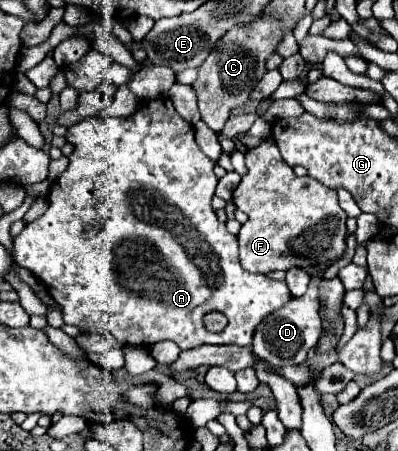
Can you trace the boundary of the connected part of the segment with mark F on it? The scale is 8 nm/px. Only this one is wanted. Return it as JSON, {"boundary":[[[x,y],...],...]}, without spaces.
{"boundary":[[[272,139],[250,149],[246,153],[248,173],[242,177],[240,185],[234,191],[236,209],[248,215],[248,221],[238,233],[240,243],[240,265],[250,273],[270,273],[270,271],[288,271],[292,267],[312,267],[324,263],[326,259],[342,257],[346,251],[346,213],[338,205],[336,191],[324,187],[316,179],[296,177],[292,167],[282,159],[276,143]]]}

